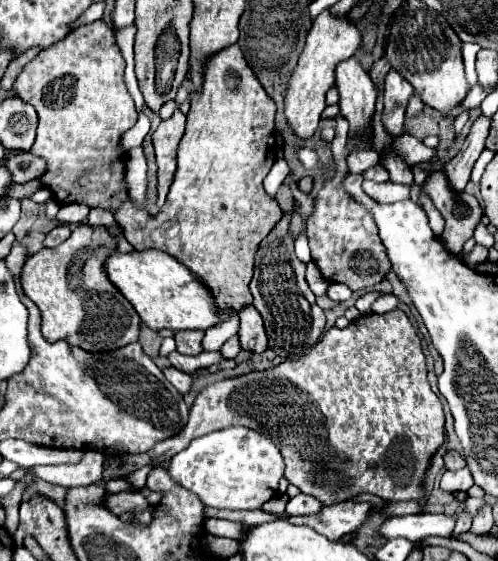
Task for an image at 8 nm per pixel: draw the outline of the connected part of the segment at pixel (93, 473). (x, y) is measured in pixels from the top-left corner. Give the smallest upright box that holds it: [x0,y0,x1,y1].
[34,452,104,488]

